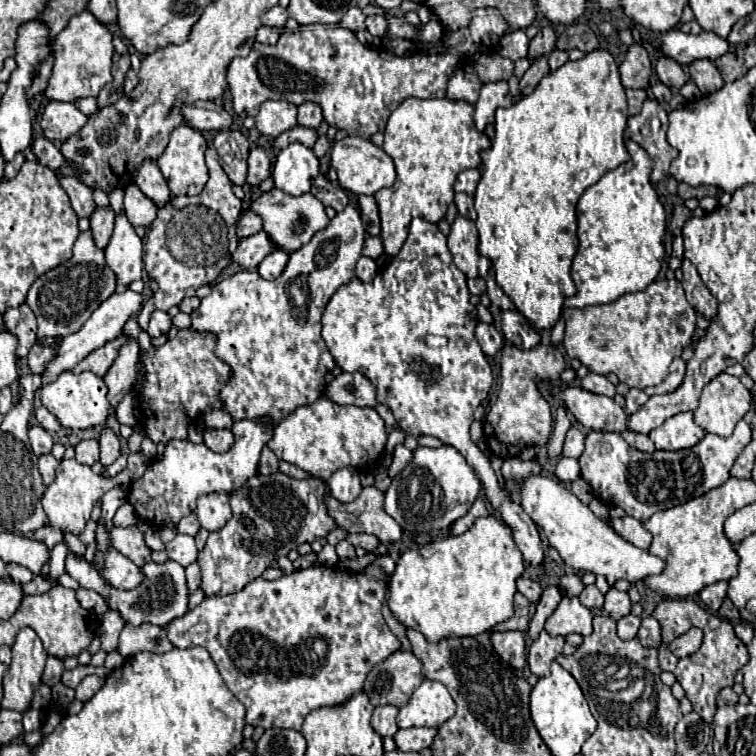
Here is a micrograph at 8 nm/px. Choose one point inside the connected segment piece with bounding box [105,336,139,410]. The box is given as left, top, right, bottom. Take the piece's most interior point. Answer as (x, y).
(120, 378)

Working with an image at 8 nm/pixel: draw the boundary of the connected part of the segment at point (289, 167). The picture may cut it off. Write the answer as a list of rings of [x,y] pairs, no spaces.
[[[299,142],[289,144],[279,150],[273,180],[275,186],[291,196],[299,196],[309,192],[313,180],[319,174],[319,158],[315,152]]]

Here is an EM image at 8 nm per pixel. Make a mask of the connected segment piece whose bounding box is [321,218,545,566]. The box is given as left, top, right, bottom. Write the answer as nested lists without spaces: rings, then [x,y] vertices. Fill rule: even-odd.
[[[413,218],[409,226],[409,238],[405,240],[401,252],[391,258],[391,264],[377,272],[371,282],[361,282],[353,278],[351,282],[343,284],[325,306],[321,324],[323,324],[323,340],[335,358],[335,364],[343,372],[361,372],[371,380],[377,388],[377,402],[387,404],[397,420],[397,424],[413,436],[435,436],[443,444],[457,448],[467,462],[479,474],[483,484],[485,496],[491,502],[491,508],[501,514],[507,526],[513,528],[515,542],[519,542],[519,550],[523,552],[525,562],[531,566],[543,566],[545,560],[545,546],[537,532],[535,522],[525,514],[525,510],[511,502],[505,492],[501,490],[495,472],[489,464],[487,454],[479,454],[477,446],[469,438],[469,424],[473,422],[473,410],[487,398],[489,388],[493,384],[493,374],[487,358],[475,340],[475,322],[477,312],[475,306],[469,302],[467,278],[465,274],[453,264],[453,258],[447,250],[447,238],[439,230],[437,224]]]

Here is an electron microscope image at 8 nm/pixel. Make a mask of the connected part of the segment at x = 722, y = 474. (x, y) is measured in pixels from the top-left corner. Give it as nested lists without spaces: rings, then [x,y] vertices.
[[[745,420],[737,422],[735,432],[729,438],[705,434],[705,438],[693,448],[685,450],[655,450],[653,454],[631,448],[617,432],[589,432],[585,438],[585,452],[579,458],[581,478],[591,486],[593,494],[605,504],[623,508],[629,516],[645,522],[655,512],[669,510],[685,504],[711,488],[717,488],[729,480],[729,472],[737,456],[751,442],[751,428]]]

